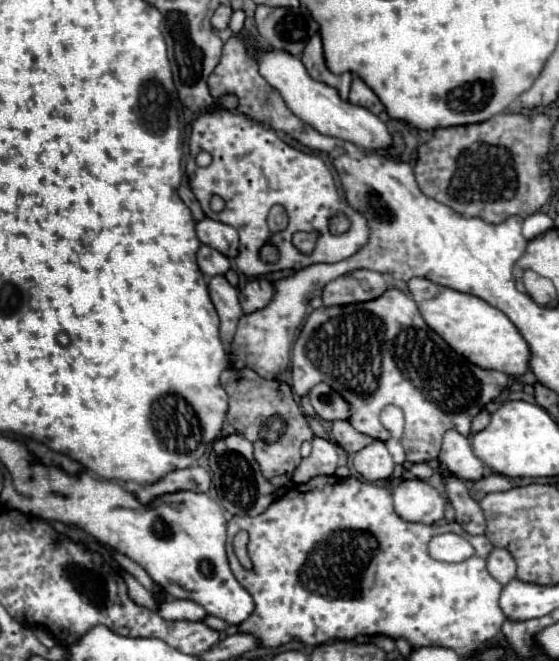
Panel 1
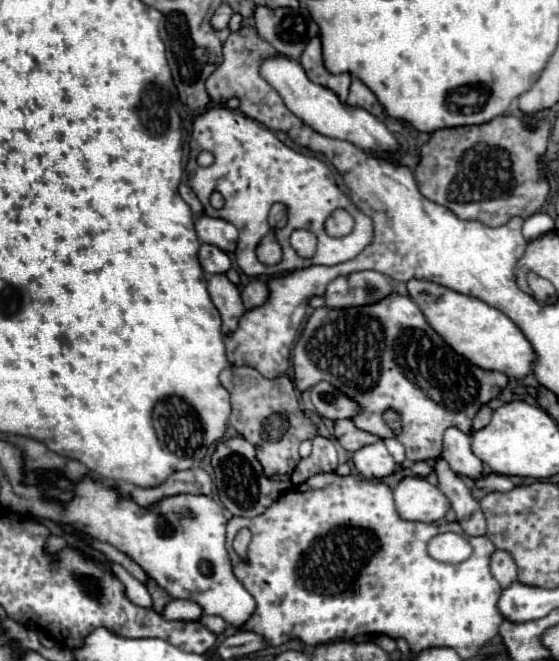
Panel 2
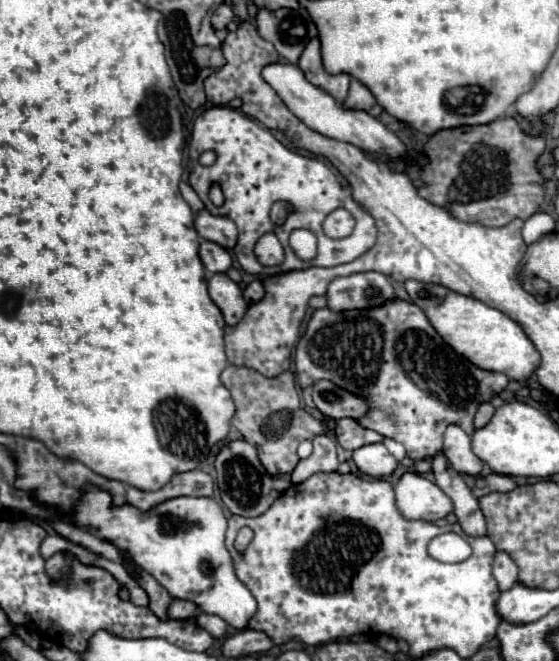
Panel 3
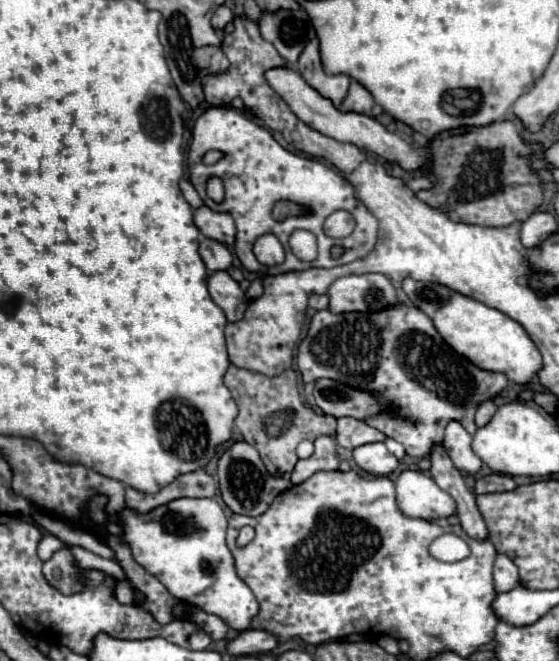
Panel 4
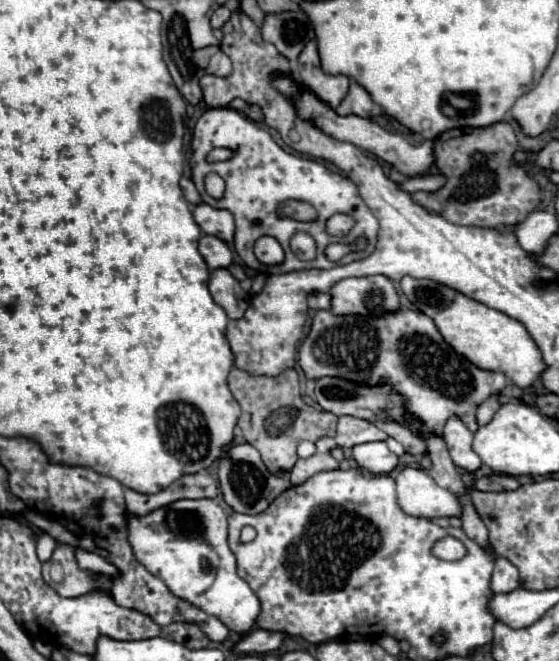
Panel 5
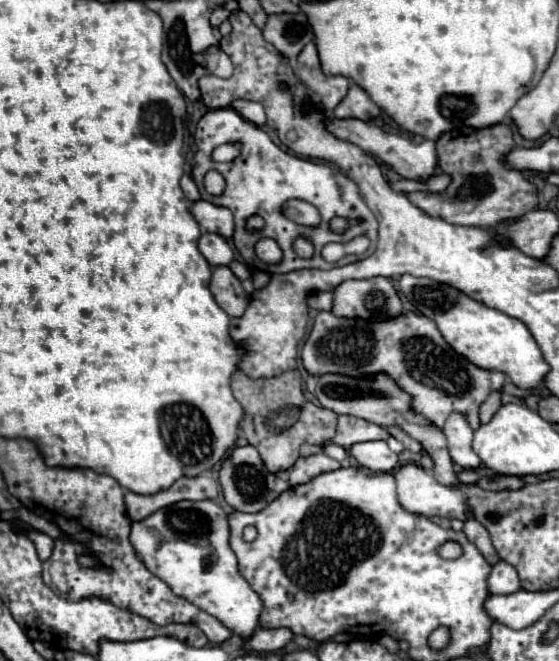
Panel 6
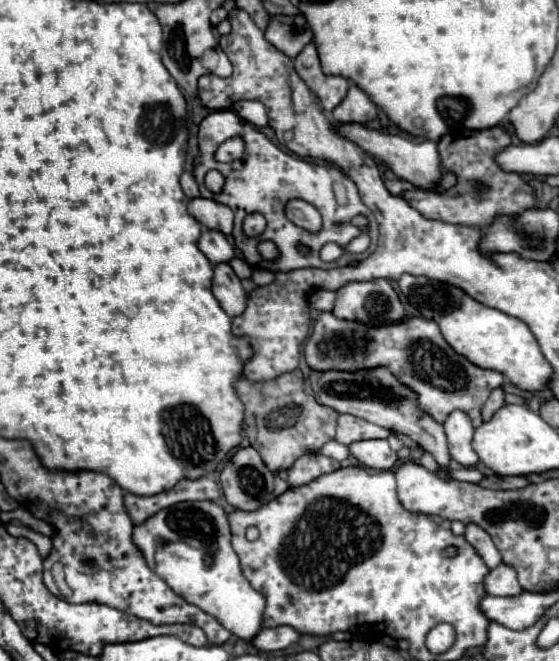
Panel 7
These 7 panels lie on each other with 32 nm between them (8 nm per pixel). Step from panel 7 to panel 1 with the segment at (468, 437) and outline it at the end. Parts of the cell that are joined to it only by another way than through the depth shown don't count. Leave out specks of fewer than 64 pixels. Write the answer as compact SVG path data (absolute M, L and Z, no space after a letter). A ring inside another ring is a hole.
M448 430L444 434L444 444L438 460L446 464L448 470L454 476L460 476L462 480L476 482L482 478L482 470L484 470L482 462L472 454L470 440L456 430Z

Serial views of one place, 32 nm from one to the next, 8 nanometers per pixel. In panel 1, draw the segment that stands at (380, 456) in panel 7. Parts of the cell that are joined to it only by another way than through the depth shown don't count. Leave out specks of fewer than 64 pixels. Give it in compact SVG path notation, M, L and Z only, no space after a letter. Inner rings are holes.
M376 440L376 444L370 444L354 454L354 468L370 482L386 480L392 476L394 460L386 450L386 444Z

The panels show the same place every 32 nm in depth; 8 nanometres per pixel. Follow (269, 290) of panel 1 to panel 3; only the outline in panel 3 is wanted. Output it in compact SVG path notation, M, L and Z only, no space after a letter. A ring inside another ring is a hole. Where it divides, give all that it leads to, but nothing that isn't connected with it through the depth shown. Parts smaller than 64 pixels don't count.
M252 280L250 284L248 284L248 288L244 290L244 298L246 298L246 302L250 304L250 302L256 302L256 300L260 300L264 296L264 286L262 286L262 282L260 280Z

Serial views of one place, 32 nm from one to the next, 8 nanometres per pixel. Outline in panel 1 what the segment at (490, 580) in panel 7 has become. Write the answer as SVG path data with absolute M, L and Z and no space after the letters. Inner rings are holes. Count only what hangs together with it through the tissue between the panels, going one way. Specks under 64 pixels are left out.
M494 548L492 554L488 556L488 572L502 586L506 586L510 580L516 578L516 562L514 562L512 554L504 548Z

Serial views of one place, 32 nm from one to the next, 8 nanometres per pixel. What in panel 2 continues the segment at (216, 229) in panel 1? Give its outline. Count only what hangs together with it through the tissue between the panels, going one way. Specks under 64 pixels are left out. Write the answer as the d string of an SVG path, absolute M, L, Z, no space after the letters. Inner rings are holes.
M202 214L196 218L196 234L202 242L216 244L218 248L224 248L224 252L228 252L228 254L232 254L236 250L238 230L228 220Z

